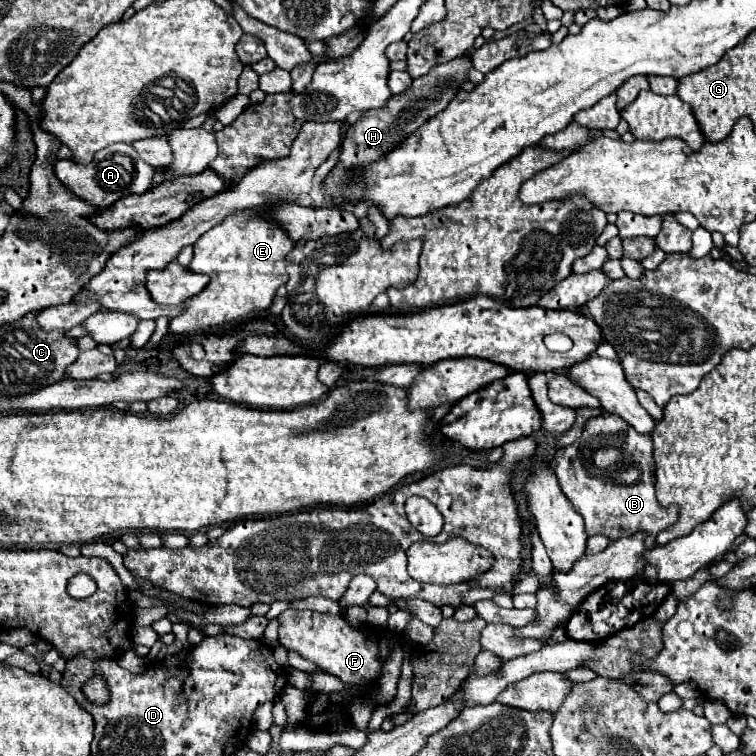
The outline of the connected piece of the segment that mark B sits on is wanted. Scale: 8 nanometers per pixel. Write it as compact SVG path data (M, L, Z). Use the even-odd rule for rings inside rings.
M604 414L590 418L584 426L582 436L574 444L558 452L556 476L560 488L572 502L576 512L582 514L588 536L604 534L610 540L634 536L636 532L656 536L676 522L676 506L668 506L666 510L658 506L654 492L654 470L652 464L642 466L642 448L652 448L650 436L638 434L616 414ZM628 474L634 476L632 484L626 484Z

